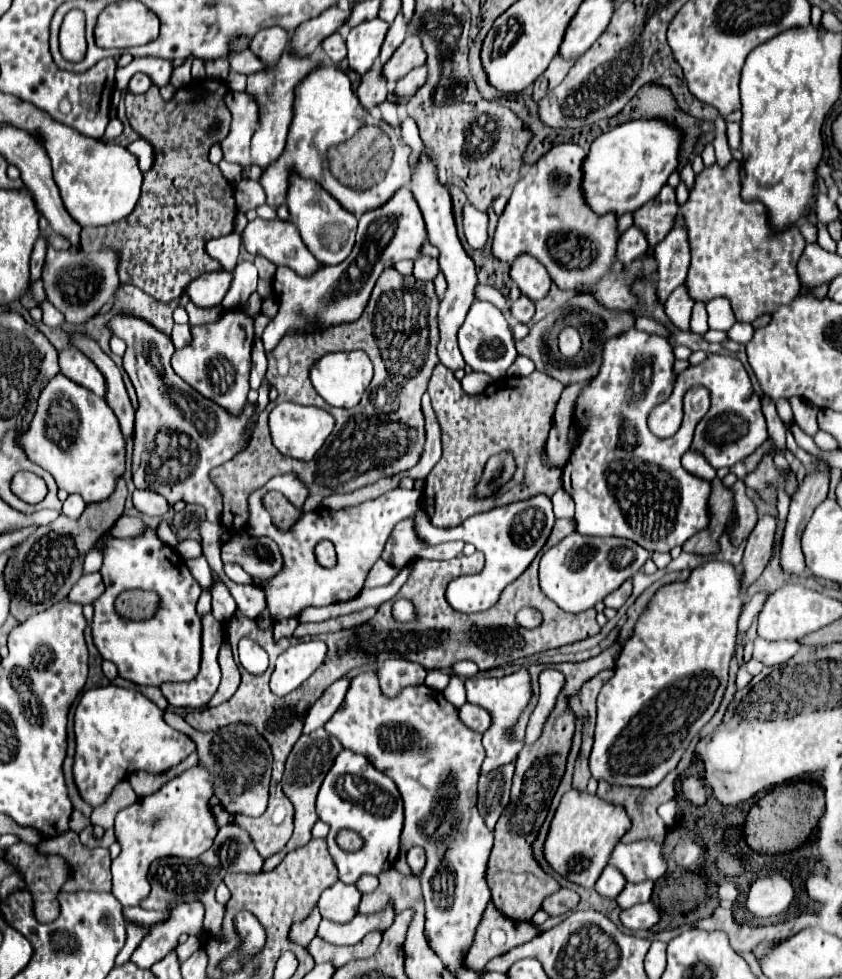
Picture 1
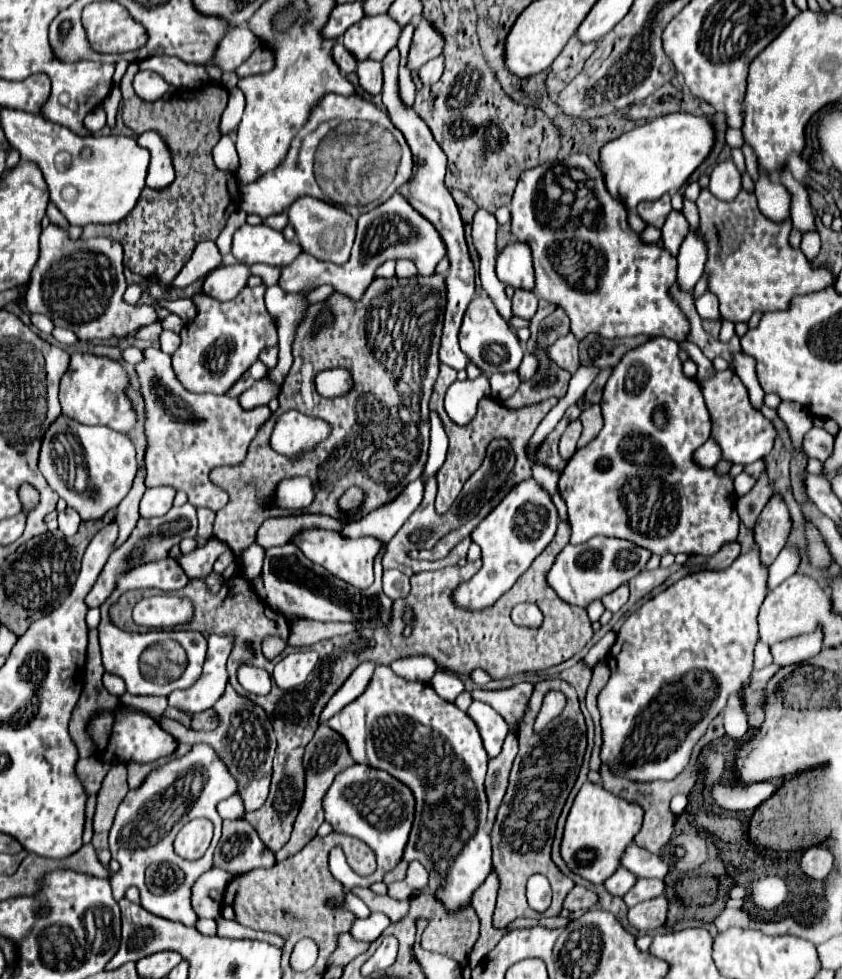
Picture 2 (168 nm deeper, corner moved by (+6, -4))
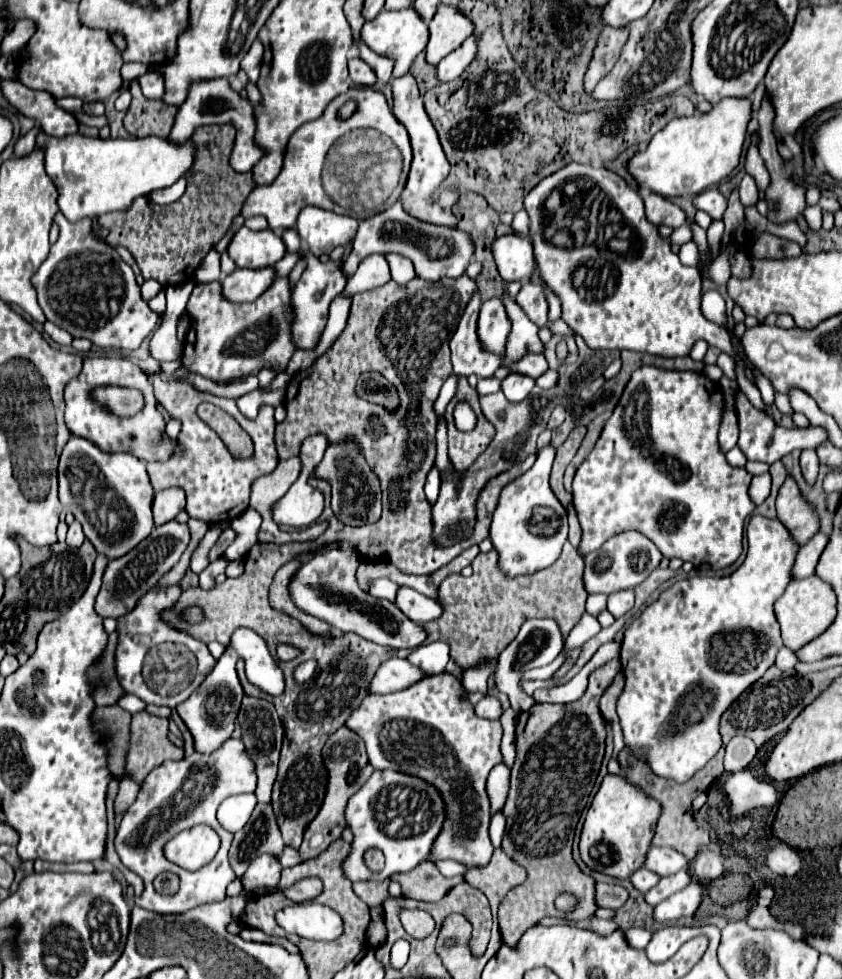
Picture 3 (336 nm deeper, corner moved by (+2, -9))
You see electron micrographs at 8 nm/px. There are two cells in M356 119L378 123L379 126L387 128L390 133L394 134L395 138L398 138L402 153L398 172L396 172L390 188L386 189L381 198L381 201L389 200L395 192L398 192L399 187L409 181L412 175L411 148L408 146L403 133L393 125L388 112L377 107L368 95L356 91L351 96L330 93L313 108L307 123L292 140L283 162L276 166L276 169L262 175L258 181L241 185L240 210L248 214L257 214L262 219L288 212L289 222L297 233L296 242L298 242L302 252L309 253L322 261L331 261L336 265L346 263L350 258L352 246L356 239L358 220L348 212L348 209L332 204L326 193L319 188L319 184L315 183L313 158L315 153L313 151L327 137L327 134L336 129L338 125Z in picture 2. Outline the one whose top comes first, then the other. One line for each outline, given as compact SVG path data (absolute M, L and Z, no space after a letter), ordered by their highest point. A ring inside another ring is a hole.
M356 91L352 93L351 96L341 96L336 93L330 93L313 108L307 123L292 140L290 149L287 152L287 156L283 159L283 162L276 166L276 169L272 169L272 171L262 175L258 181L254 181L248 185L241 185L240 210L248 214L257 214L259 217L262 217L262 219L265 219L272 215L288 212L288 207L290 207L295 200L303 196L315 197L315 199L320 199L323 202L330 202L326 193L319 188L319 184L315 183L313 158L315 153L313 153L313 151L315 151L319 143L327 137L327 134L333 131L333 129L336 129L338 125L356 119L378 123L379 126L387 128L387 130L390 130L390 133L394 134L395 138L398 138L402 153L401 160L399 160L398 172L396 172L390 188L386 189L386 192L384 192L381 198L381 201L389 200L395 192L398 192L399 187L409 181L412 175L411 169L413 167L413 161L411 148L408 146L403 133L393 125L388 112L377 107L368 95Z
M303 196L288 207L288 219L297 233L296 242L302 252L336 265L342 265L349 260L356 239L358 220L348 212L348 209L335 206L331 202L323 202L315 197Z

